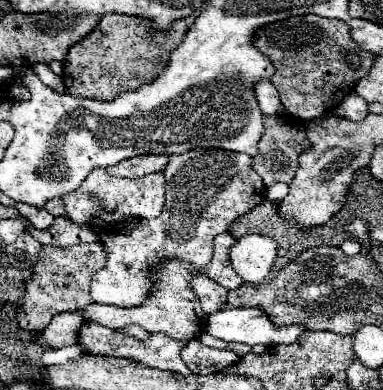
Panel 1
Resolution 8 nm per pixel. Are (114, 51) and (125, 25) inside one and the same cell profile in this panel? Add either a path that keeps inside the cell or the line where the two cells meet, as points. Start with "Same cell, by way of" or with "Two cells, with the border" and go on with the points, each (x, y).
Same cell, by way of (117, 36)

